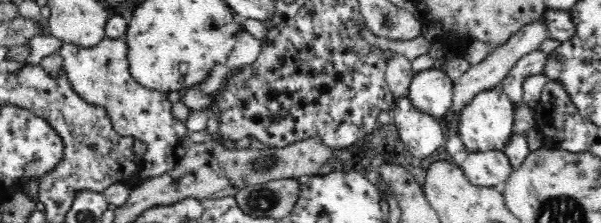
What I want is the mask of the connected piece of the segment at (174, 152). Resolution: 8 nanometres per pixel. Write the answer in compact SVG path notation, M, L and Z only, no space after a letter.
M105 36L98 44L88 48L64 43L59 52L64 59L64 72L79 97L87 103L104 107L119 135L131 136L147 143L139 175L148 179L169 173L179 163L185 149L191 145L191 132L183 121L173 116L173 103L167 93L144 88L133 79L127 57L126 36Z

